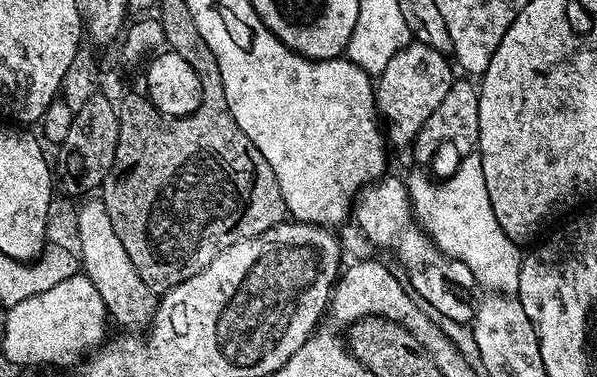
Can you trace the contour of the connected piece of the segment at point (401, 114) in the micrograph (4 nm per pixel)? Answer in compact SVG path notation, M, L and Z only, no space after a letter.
M410 41L402 51L395 53L395 57L391 57L387 69L376 76L375 94L377 110L387 128L387 139L392 146L394 143L397 147L408 148L412 144L419 129L423 129L423 121L435 113L447 89L451 89L454 78L455 67L446 52L431 49L431 45Z

